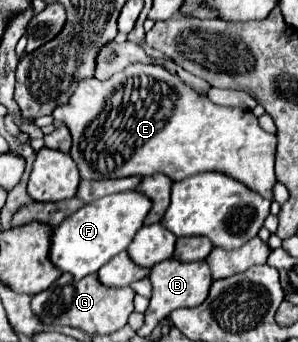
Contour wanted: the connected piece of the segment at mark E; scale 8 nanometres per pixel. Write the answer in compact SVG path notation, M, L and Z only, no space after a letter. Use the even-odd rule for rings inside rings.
M131 64L105 82L97 78L85 78L85 82L79 82L69 102L57 106L52 116L54 120L61 118L73 136L69 154L73 162L77 162L83 180L109 180L127 176L145 178L157 172L167 174L171 180L183 180L193 174L221 172L237 182L243 182L263 198L273 200L273 186L277 184L273 172L277 136L265 132L253 112L217 106L211 100L203 100L161 66Z

